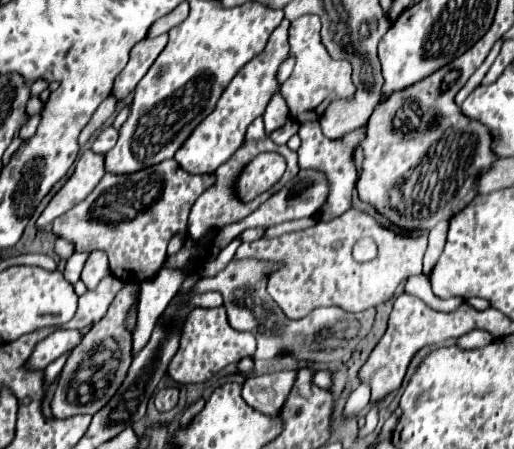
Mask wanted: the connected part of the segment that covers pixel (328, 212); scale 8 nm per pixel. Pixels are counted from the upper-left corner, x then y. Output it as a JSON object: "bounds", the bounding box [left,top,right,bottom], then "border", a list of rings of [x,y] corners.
{"bounds":[299,122,365,222],"border":[[[303,122],[301,128],[299,128],[299,136],[301,136],[299,168],[301,170],[307,170],[307,168],[321,170],[327,176],[327,182],[329,182],[327,200],[323,202],[321,210],[317,210],[317,214],[313,214],[313,220],[315,222],[329,222],[329,220],[341,216],[343,212],[347,212],[351,208],[351,198],[353,198],[353,190],[355,190],[355,182],[357,182],[355,150],[365,140],[365,126],[351,130],[349,134],[345,134],[345,138],[337,138],[337,142],[333,142],[331,138],[325,138],[321,134],[319,122]]]}

